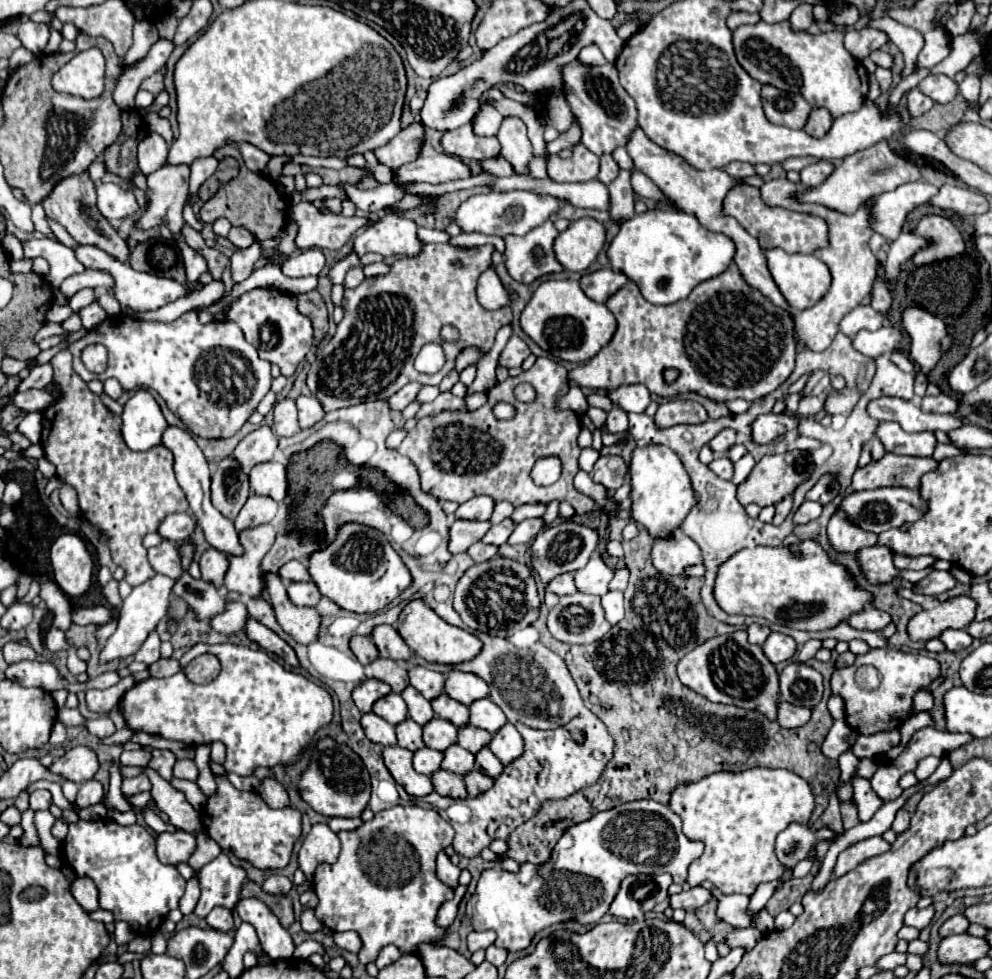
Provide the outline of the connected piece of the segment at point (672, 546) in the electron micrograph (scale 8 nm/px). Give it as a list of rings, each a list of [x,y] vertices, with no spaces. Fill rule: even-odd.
[[[674,536],[670,540],[654,540],[654,566],[670,576],[684,576],[688,566],[702,564],[700,548],[688,536]]]

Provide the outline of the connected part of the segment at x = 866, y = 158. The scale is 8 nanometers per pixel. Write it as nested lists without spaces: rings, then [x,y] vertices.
[[[878,142],[866,150],[860,150],[852,156],[844,158],[844,162],[840,166],[836,166],[834,174],[828,180],[824,180],[820,186],[804,192],[800,196],[800,200],[818,202],[818,204],[834,208],[838,212],[854,214],[860,208],[860,204],[870,200],[872,196],[880,196],[882,192],[894,190],[902,184],[916,182],[916,180],[922,180],[922,172],[918,170],[918,166],[914,166],[912,162],[908,162],[908,160],[900,158],[896,152],[892,152],[888,142]]]

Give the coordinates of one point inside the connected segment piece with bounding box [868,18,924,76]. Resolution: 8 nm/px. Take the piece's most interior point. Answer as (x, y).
(910, 41)

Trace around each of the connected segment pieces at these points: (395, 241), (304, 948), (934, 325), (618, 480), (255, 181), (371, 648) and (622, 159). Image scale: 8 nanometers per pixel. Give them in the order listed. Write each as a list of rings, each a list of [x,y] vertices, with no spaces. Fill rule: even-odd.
[[[384,214],[376,224],[372,224],[360,236],[356,236],[354,252],[358,256],[364,256],[366,252],[378,252],[382,256],[416,256],[422,250],[422,244],[424,242],[418,238],[416,222],[398,214]]]
[[[306,940],[295,947],[293,957],[296,959],[306,960],[310,955],[314,953],[324,955],[326,950],[322,944],[313,940]]]
[[[910,306],[902,312],[902,326],[912,338],[910,358],[918,364],[914,392],[918,396],[924,396],[928,374],[934,370],[942,356],[938,350],[938,342],[946,336],[946,326],[940,318],[918,306]]]
[[[600,456],[590,476],[594,482],[606,486],[608,490],[618,490],[624,484],[626,462],[620,456]]]
[[[240,164],[238,178],[230,180],[208,202],[204,202],[200,210],[200,220],[214,222],[218,216],[224,216],[226,220],[230,220],[232,226],[242,226],[250,230],[258,240],[266,240],[274,238],[286,226],[286,210],[288,200],[282,194],[278,194],[276,186],[264,174],[250,172],[244,164]]]
[[[352,636],[350,638],[350,650],[358,658],[360,664],[368,664],[378,658],[376,644],[370,640],[370,636]]]
[[[616,148],[616,150],[614,150],[614,160],[618,162],[618,166],[620,166],[622,170],[630,170],[630,172],[634,172],[632,158],[630,158],[630,154],[626,152],[626,148]]]

